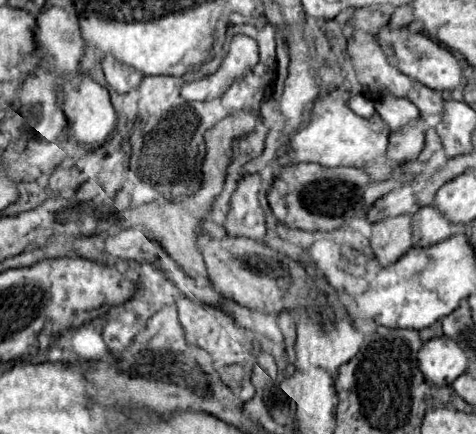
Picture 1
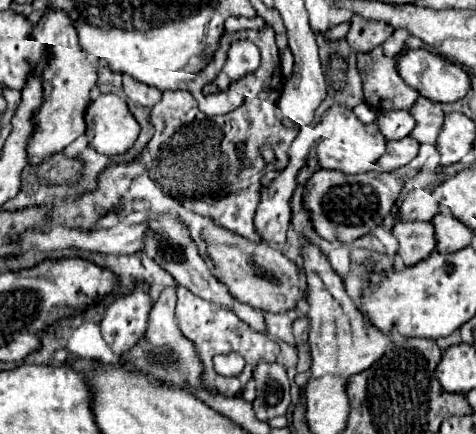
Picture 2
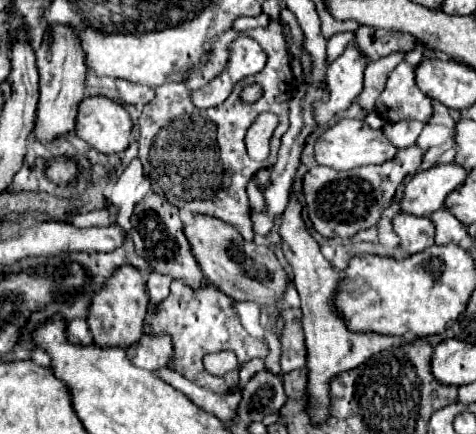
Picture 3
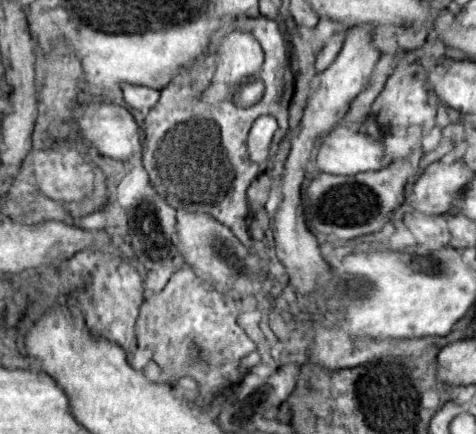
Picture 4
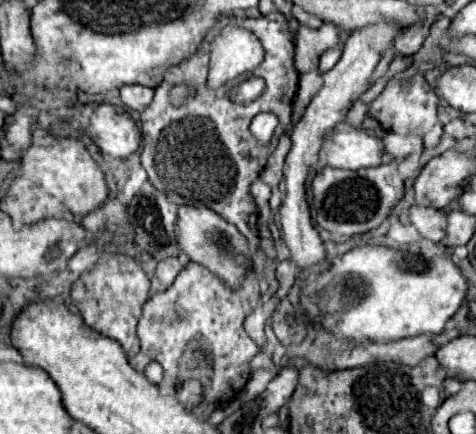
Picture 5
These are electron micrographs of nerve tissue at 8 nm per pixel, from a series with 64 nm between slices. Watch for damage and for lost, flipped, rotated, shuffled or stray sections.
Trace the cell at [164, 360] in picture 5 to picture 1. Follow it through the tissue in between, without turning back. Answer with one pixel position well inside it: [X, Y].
[228, 344]

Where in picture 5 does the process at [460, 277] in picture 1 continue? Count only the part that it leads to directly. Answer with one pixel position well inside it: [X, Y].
[374, 294]

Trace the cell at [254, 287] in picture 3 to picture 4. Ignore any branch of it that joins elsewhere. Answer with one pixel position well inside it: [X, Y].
[209, 248]

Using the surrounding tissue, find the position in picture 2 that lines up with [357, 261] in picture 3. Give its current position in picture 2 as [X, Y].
[366, 264]

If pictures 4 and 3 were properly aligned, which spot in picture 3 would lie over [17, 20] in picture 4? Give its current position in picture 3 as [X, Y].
[20, 24]

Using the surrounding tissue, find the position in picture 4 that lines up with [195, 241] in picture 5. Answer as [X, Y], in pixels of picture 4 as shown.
[190, 244]

